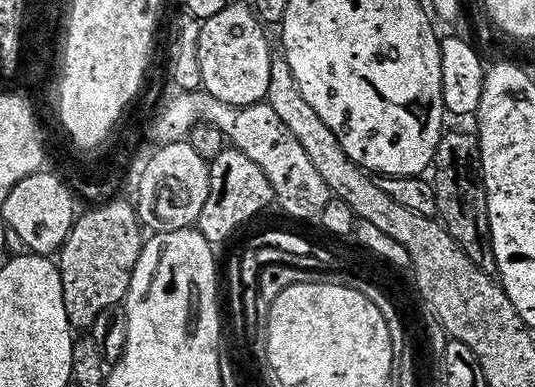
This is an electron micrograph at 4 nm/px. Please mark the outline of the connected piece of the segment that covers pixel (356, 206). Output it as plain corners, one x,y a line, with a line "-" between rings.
283,61
273,64
273,76
267,102
275,109
275,113
279,113
283,125
287,125
287,129
291,129
291,133
295,133
295,141
299,141
299,145
303,145
303,149
307,149
307,157
311,157
315,169
319,169
323,181
327,181
329,190
333,192
334,196
343,200
358,219
371,221
381,231
393,231
392,197
378,184
376,187
372,183
374,180
346,157
335,133
331,133
331,129
327,129
327,125
323,125
323,121
314,113
311,105
307,105
307,101
303,101
293,80
293,75
289,72
289,66

